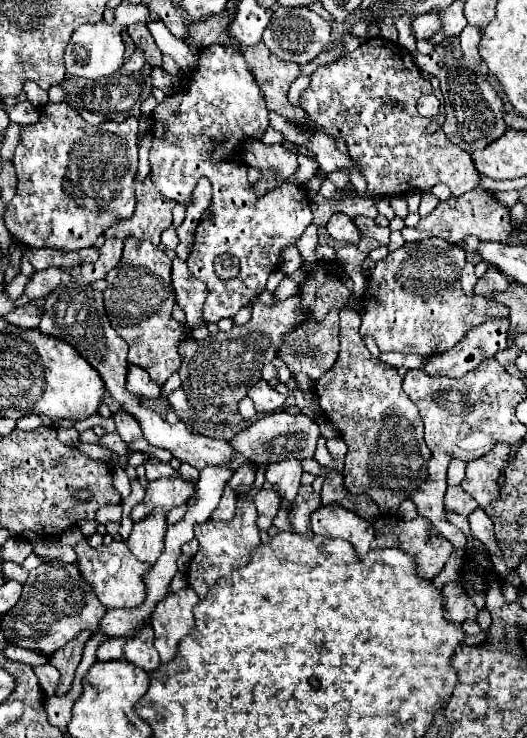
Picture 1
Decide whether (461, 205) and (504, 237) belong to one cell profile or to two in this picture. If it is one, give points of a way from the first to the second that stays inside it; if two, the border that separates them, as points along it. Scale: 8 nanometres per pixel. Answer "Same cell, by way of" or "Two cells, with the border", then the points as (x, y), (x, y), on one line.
Same cell, by way of (467, 217)

